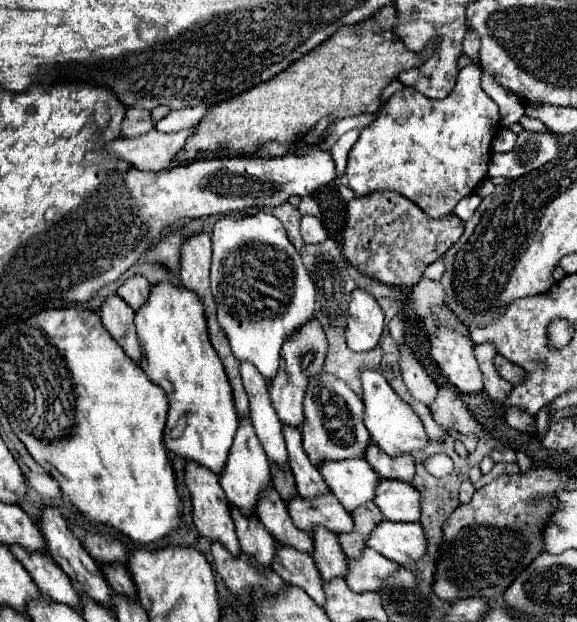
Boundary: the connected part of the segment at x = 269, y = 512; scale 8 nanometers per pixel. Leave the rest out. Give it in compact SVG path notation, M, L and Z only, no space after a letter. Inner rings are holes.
M268 485L260 495L260 501L256 505L256 515L278 543L292 545L296 549L312 553L312 535L300 531L292 523L292 519L288 517L286 503L280 499L280 495L272 485Z

